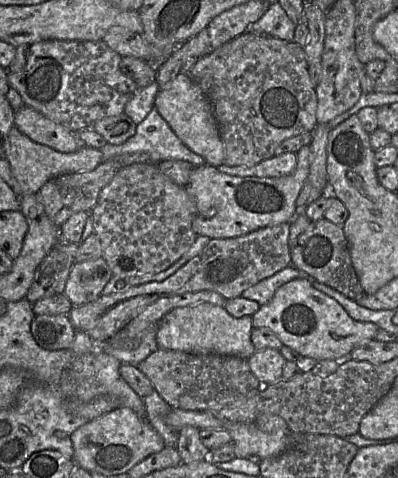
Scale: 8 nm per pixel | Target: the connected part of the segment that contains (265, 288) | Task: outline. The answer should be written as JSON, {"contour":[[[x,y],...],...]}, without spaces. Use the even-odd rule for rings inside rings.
{"contour":[[[290,265],[246,289],[241,297],[254,300],[261,306],[266,305],[280,286],[296,278],[303,278],[309,281],[309,278],[313,277]]]}

